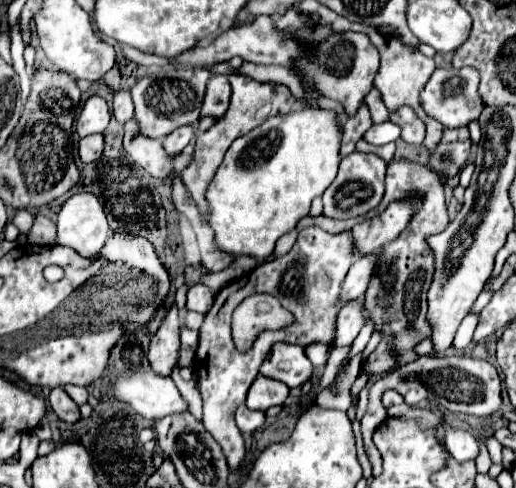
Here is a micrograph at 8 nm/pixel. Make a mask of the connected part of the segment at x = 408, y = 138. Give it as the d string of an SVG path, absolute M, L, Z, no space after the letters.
M401 107L401 111L397 111L397 115L391 115L391 121L401 127L401 139L405 143L419 145L423 141L423 137L425 137L425 125L407 107Z

